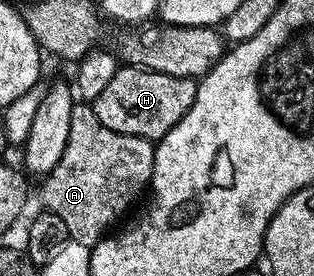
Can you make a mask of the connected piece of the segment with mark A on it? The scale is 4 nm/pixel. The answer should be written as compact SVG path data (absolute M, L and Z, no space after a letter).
M76 102L71 114L71 136L65 145L65 153L61 161L57 161L54 169L42 180L42 206L46 210L57 213L57 217L65 221L65 229L71 241L80 242L81 245L92 248L116 226L114 223L126 213L127 206L142 191L144 194L148 190L154 160L155 143L152 140L117 133L113 129L105 129L105 125L97 121L97 113L90 102Z

